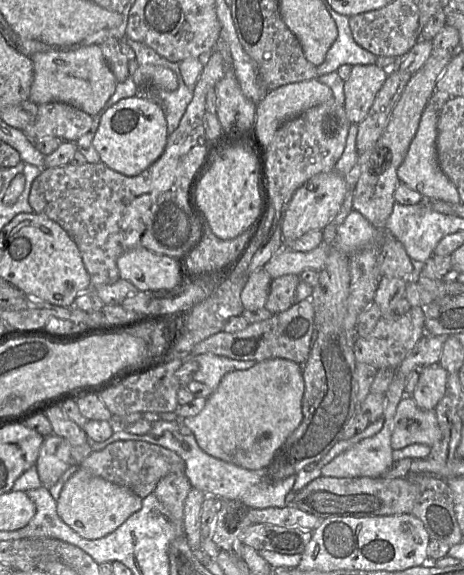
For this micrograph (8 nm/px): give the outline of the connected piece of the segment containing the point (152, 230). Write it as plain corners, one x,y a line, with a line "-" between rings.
218,51
210,52
210,54
205,56
205,58
201,61
204,64
202,73
193,90
193,98
189,103
189,105
187,106
186,111
183,117
181,118
177,129
168,136
165,150
162,153
162,155
159,157
159,159
157,159
150,167
148,167
141,174
137,176
126,176
112,170
102,162
85,163
83,165
68,164
65,166
43,169
41,174
34,180
32,184
29,200
28,200
31,207
34,209
35,213
45,215
51,220
57,222
74,240
74,242
76,243
76,245
80,250
84,266
91,278
91,287
102,287
104,285
112,285
120,279
117,260
127,250
141,247
156,254
166,255
172,258
182,260
197,245
197,243
200,241
203,235
203,222
198,216
197,209
193,204
192,193
193,193
195,180
203,166
207,148
208,148
208,144
205,136
205,128
204,128
204,116
207,112
206,95
208,91
212,88
215,88
217,83
224,77
225,67
224,67
224,59
221,53

